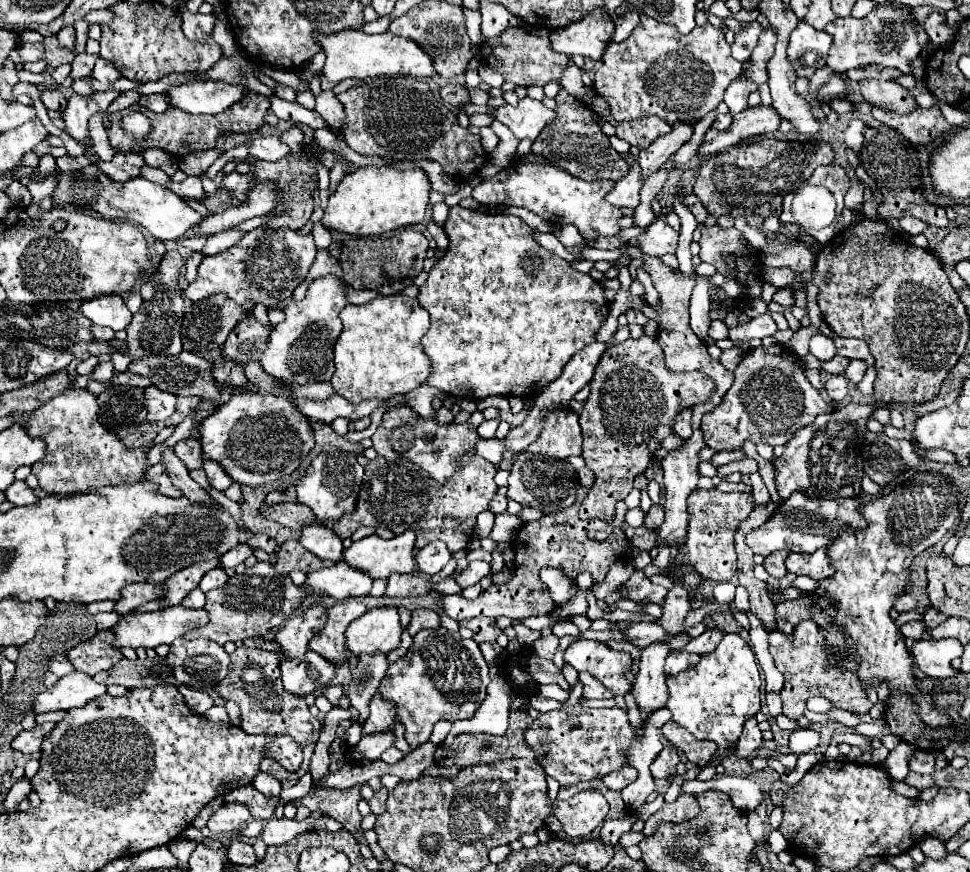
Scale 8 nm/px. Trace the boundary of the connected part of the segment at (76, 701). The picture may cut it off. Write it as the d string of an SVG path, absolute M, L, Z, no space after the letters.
M71 672L69 676L59 678L51 688L41 692L35 698L33 710L37 714L49 710L69 710L85 706L95 696L101 696L105 692L107 692L105 684L95 682L91 676L85 676L83 672Z

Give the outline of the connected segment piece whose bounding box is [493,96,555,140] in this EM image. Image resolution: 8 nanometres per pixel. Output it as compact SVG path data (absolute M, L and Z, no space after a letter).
M527 96L519 100L517 106L505 104L503 108L497 108L493 116L495 120L503 122L519 140L535 140L541 134L541 130L549 124L549 120L553 120L555 110L549 110L543 106L543 102Z

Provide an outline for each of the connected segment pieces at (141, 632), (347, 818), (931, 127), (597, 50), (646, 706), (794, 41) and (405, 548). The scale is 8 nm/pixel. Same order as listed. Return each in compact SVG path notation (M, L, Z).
M169 606L157 612L137 612L137 614L127 614L121 616L119 624L109 628L113 632L113 648L157 648L161 644L173 644L173 640L181 638L185 632L207 624L207 614L205 610L187 610L181 606Z
M361 784L351 788L317 788L303 798L291 800L289 804L303 804L311 812L321 812L343 824L359 842L365 844L361 830L361 816L357 816L357 802L361 800Z
M939 104L931 108L917 106L913 112L905 116L897 116L891 112L885 112L883 108L873 108L871 116L895 130L899 130L909 142L915 146L927 146L941 134L951 130L951 124L943 118Z
M593 8L583 20L577 20L557 34L551 34L551 48L569 56L589 56L601 60L603 52L613 40L615 20L629 14L631 8L615 14L607 14L605 8Z
M653 644L641 652L641 668L639 668L639 674L637 674L633 690L631 690L631 694L635 696L635 702L639 706L641 718L643 718L643 726L633 728L635 736L639 736L639 732L643 732L649 714L655 712L657 708L663 708L665 700L669 700L669 692L665 686L667 676L663 672L667 654L669 654L669 648L665 644Z
M799 22L793 30L787 56L793 68L821 68L831 46L831 36L819 32L807 22Z
M407 530L391 540L383 540L377 534L365 536L343 550L343 558L373 578L389 578L395 572L413 572L417 568L415 532Z

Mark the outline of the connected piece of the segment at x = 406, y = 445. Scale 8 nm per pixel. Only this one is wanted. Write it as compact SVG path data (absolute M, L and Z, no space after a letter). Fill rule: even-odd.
M401 406L401 408L391 408L383 416L383 420L371 440L373 440L373 448L379 456L383 456L387 460L397 460L397 458L413 460L419 468L423 468L439 484L443 484L445 478L457 470L457 458L463 454L469 454L469 450L473 448L473 444L479 438L477 432L471 430L471 426L479 426L483 420L485 420L483 412L477 410L471 414L469 422L441 426L441 424L435 424L433 420L421 418L413 408Z

